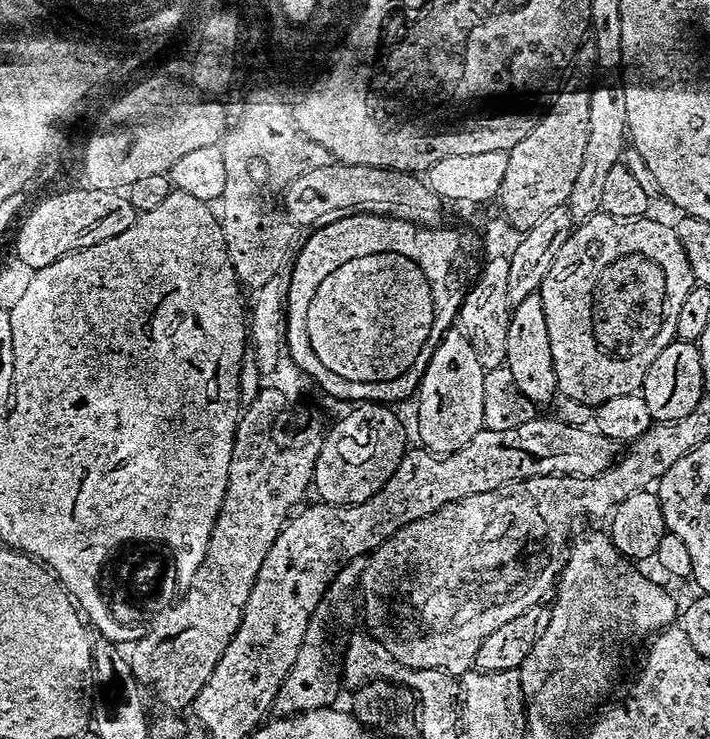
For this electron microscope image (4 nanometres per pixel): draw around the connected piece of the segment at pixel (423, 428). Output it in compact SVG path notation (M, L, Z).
M455 330L445 334L430 358L430 366L426 366L426 374L414 400L419 443L433 454L449 454L466 446L466 442L484 427L483 385L483 379L478 378L474 354L468 351L468 339Z

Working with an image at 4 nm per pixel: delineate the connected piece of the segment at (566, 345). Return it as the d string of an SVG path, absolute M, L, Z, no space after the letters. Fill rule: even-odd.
M599 211L589 220L583 220L573 227L570 238L566 238L566 246L562 246L562 250L558 250L558 258L554 258L554 266L550 266L550 274L546 274L546 278L542 282L538 299L540 311L546 314L546 330L550 330L550 354L554 358L556 387L561 397L569 396L570 399L577 400L580 404L597 406L607 402L608 399L635 393L643 385L654 358L658 358L658 354L662 354L662 350L666 350L666 346L676 339L678 314L682 310L686 294L690 294L690 290L694 287L694 281L686 252L675 227L667 228L666 225L659 224L658 221L652 219L615 220L613 216Z

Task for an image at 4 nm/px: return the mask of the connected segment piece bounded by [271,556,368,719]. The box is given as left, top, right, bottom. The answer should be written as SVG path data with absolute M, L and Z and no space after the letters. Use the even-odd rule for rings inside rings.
M359 556L346 563L336 572L335 578L323 592L298 648L294 666L286 676L286 681L279 687L272 703L271 715L280 719L295 716L310 710L331 707L337 703L336 698L342 692L342 669L344 659L344 642L353 632L360 618L359 586L361 576L368 565L365 556Z

